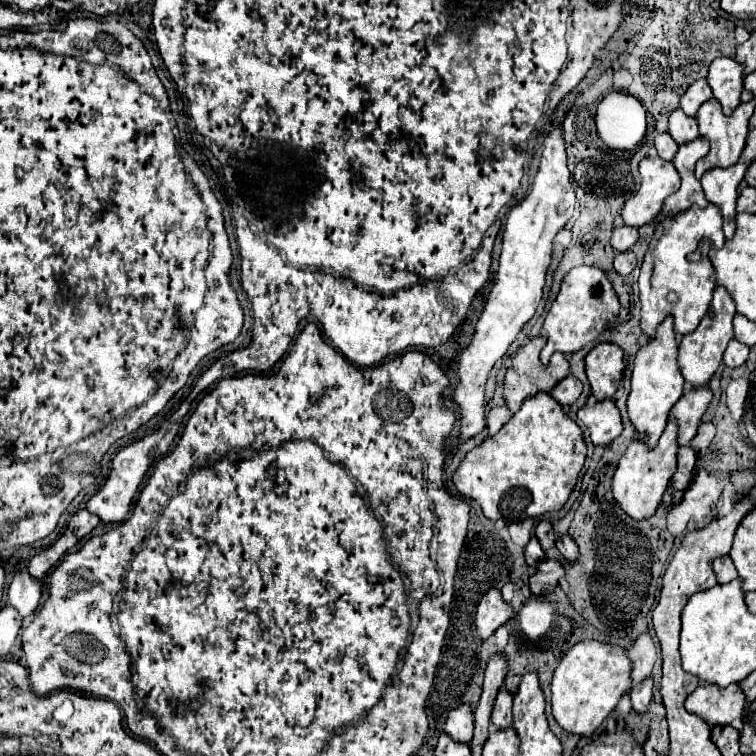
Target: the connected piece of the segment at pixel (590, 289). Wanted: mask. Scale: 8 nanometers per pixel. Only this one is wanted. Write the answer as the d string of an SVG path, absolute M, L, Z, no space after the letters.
M594 266L572 268L564 276L562 288L560 288L556 300L552 302L550 312L544 320L544 330L546 330L548 342L540 354L542 364L548 364L548 360L554 352L572 354L572 352L582 350L586 344L596 340L598 334L602 334L618 318L618 312L620 312L618 294L614 292L612 284L608 282L606 274L600 268L594 268Z

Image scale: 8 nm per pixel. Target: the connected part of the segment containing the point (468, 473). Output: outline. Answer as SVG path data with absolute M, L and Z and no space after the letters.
M538 392L536 396L524 400L522 408L510 418L508 424L502 426L498 434L486 438L480 446L476 446L466 454L466 458L454 472L452 480L458 492L464 494L466 498L476 500L490 520L494 522L504 520L506 524L512 524L526 518L542 516L546 512L560 510L576 486L578 474L584 466L584 458L586 458L586 444L578 424L564 414L562 406L556 404L556 400L552 400L548 392Z

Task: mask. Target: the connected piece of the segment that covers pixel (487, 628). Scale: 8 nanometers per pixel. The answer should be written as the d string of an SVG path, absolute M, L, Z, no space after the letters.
M498 588L488 590L476 608L476 630L482 640L490 638L502 624L514 616L512 606L502 598Z

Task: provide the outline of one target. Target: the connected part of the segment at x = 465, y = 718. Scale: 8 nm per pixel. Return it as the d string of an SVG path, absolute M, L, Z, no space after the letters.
M460 704L448 714L448 720L444 724L444 730L458 742L470 742L474 724L472 724L472 710L474 706L470 704Z

